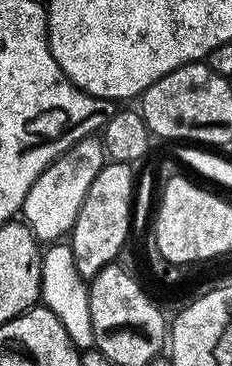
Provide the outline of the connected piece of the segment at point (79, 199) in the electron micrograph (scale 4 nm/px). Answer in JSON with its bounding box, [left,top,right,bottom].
[21,135,108,245]

